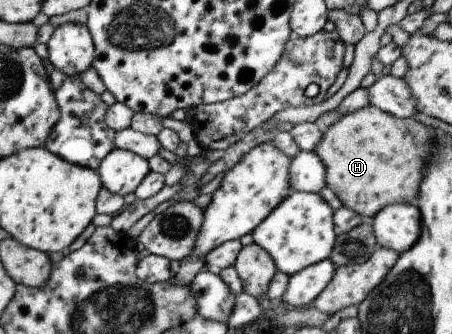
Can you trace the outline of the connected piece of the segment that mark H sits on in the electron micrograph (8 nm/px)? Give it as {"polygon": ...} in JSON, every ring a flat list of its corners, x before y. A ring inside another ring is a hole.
{"polygon":[[367,106,347,113,321,131,313,153,325,169,325,187,334,193,342,207,371,219,391,203,414,203,421,173,431,149,434,129,411,118,397,118]]}

